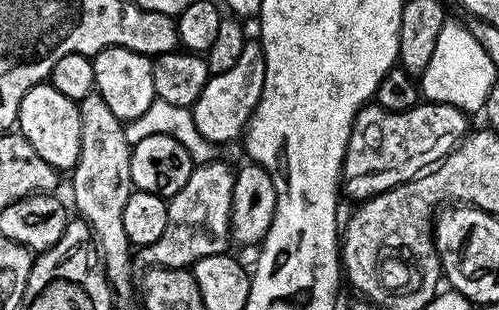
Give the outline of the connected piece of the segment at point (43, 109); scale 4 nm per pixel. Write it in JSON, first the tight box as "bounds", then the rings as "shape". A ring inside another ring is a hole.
{"bounds":[16,83,82,171],"shape":[[[49,83],[33,85],[20,103],[16,125],[28,143],[36,147],[40,159],[47,161],[55,171],[73,170],[82,142],[82,120],[76,102],[56,91]]]}

